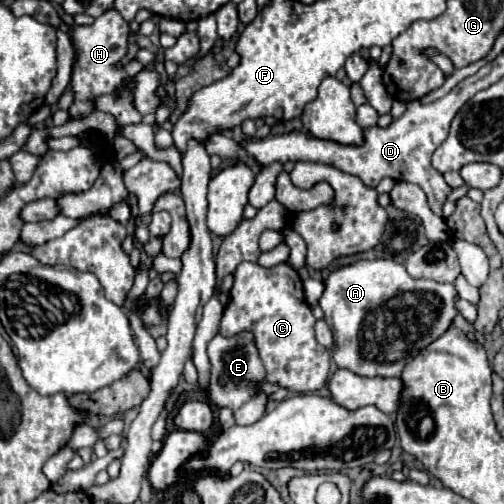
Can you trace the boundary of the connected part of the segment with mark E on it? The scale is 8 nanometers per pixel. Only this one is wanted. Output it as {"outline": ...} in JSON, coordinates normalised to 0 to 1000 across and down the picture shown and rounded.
{"outline":[[[476,659],[468,667],[429,663],[413,683],[413,706],[421,722],[417,758],[409,770],[417,798],[437,802],[437,810],[456,810],[464,817],[468,841],[504,841],[516,833],[528,821],[536,786],[512,774],[524,762],[524,722],[516,714],[500,659]]]}

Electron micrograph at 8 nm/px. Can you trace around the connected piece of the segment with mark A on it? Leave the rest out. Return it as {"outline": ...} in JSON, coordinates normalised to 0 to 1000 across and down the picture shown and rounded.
{"outline":[[[710,516],[655,540],[643,556],[643,579],[631,595],[643,639],[659,651],[663,690],[659,710],[671,730],[687,730],[726,750],[782,750],[794,746],[806,718],[813,718],[837,690],[885,659],[909,615],[901,611],[905,575],[897,563],[869,563],[861,556],[821,556],[806,532],[782,516]]]}

